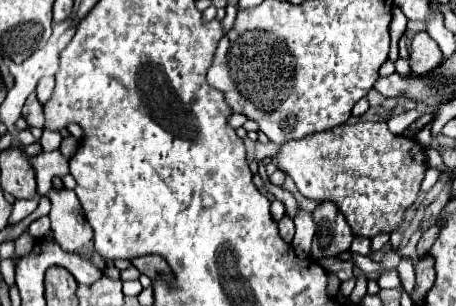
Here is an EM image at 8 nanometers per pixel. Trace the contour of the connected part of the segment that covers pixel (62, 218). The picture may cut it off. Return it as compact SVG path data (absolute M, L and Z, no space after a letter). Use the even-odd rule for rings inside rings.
M52 188L48 192L48 198L52 202L52 210L48 214L52 220L52 232L54 232L56 242L62 246L62 250L80 254L82 258L90 256L90 260L100 270L104 270L106 264L104 264L102 256L98 256L98 252L94 250L92 228L82 214L82 206L80 206L76 194L66 188L62 188L62 190Z

